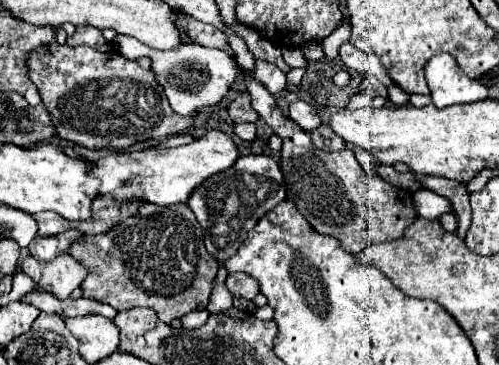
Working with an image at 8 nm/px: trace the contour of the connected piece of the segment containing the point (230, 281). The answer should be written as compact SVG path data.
M229 273L225 285L235 297L243 297L249 301L259 293L259 283L251 275L245 275L245 273Z

